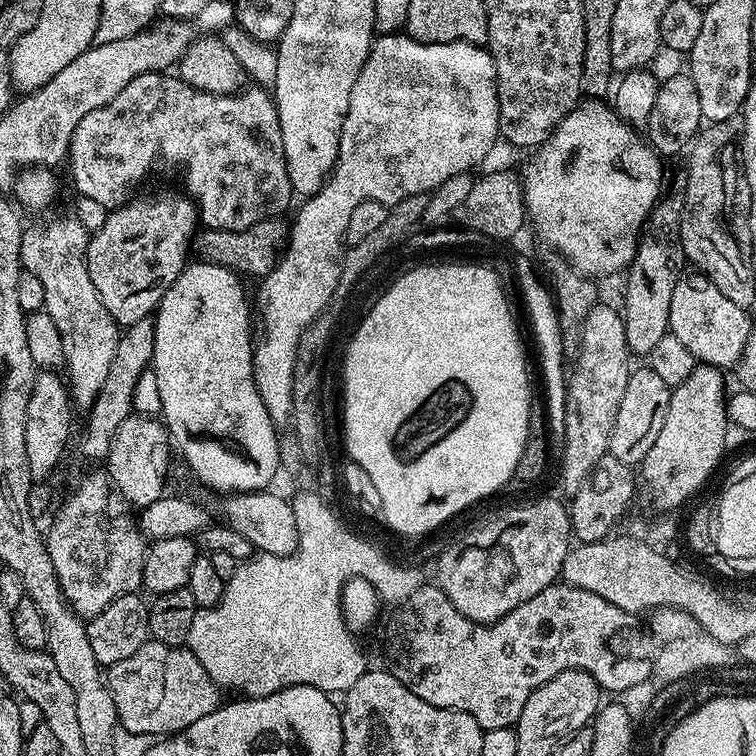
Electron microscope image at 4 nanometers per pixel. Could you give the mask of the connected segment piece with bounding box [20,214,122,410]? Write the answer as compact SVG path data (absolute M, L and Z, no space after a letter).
M75 214L69 216L52 216L41 224L28 224L22 234L22 250L20 262L23 271L29 272L42 282L45 302L43 311L54 318L54 326L58 326L58 334L62 338L63 367L68 368L67 383L70 385L70 399L77 409L88 410L98 398L102 386L106 382L106 374L110 374L110 362L114 362L114 350L118 350L122 332L116 319L106 310L102 298L98 298L98 290L94 290L94 282L90 282L88 269L88 242L90 232Z

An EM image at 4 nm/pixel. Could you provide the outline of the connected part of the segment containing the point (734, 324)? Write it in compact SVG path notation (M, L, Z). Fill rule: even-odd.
M703 274L681 275L674 286L674 295L670 297L671 335L677 336L696 361L709 364L721 370L735 369L742 358L742 346L746 346L746 338L754 330L754 324L748 315L749 309L738 306L738 302L730 302L714 282L710 282Z

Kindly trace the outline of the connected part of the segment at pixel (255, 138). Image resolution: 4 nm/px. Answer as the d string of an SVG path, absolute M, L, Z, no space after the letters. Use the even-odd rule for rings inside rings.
M167 71L138 74L138 78L134 78L134 82L130 82L130 86L124 87L117 96L110 98L110 102L106 102L106 106L98 106L98 110L90 110L90 114L86 114L86 118L82 118L82 122L78 122L78 126L74 126L66 165L68 164L68 172L72 175L72 184L77 188L77 193L91 201L100 202L104 208L111 210L133 199L134 193L137 191L135 188L151 174L152 167L155 166L159 156L168 164L177 164L178 167L184 168L185 189L183 188L183 191L196 205L199 223L204 228L217 228L227 232L246 230L250 226L254 226L254 222L263 220L265 217L276 218L284 214L280 212L286 211L288 203L294 199L290 174L286 170L286 154L282 150L282 126L278 122L276 101L273 93L267 88L248 86L241 91L231 92L231 94L210 94L190 86L185 80L181 80L179 75L169 74Z

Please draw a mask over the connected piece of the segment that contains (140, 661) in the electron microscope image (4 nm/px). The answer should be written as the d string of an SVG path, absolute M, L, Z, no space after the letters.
M149 639L122 662L111 665L106 683L114 698L119 727L149 738L167 738L186 730L198 718L206 718L222 703L221 689L202 670L198 658L186 646L172 647Z

